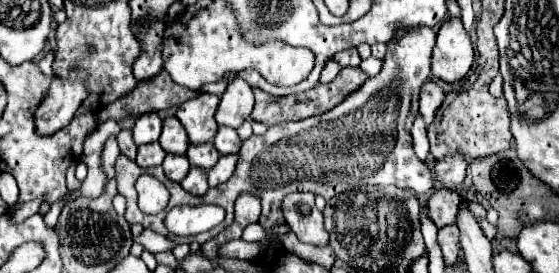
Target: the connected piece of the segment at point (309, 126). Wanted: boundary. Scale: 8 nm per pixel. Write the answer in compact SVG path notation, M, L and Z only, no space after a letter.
M430 27L398 33L398 37L394 37L394 41L386 45L388 51L382 71L376 77L370 77L366 85L358 89L358 93L352 93L350 97L346 97L346 101L342 101L342 105L334 107L324 115L308 117L294 123L280 123L270 127L262 137L252 135L250 139L246 139L242 143L242 149L238 151L236 171L226 181L226 187L210 189L204 197L194 197L186 193L180 183L174 183L164 175L162 167L142 169L126 155L118 155L114 169L118 193L126 197L128 205L124 215L126 221L140 223L142 227L150 227L154 231L160 231L160 235L168 237L166 227L152 225L152 215L146 215L136 209L134 183L144 173L154 175L170 191L172 197L166 211L176 205L212 203L226 209L226 225L234 221L234 201L244 191L254 193L262 201L260 225L264 229L286 225L282 215L282 201L286 195L296 191L318 193L324 199L330 199L338 193L344 193L346 189L356 189L360 185L396 185L400 189L416 191L418 197L426 195L434 185L434 177L426 163L420 161L414 153L410 135L414 117L410 117L410 111L418 103L418 89L430 79L430 53L434 41L436 35Z

